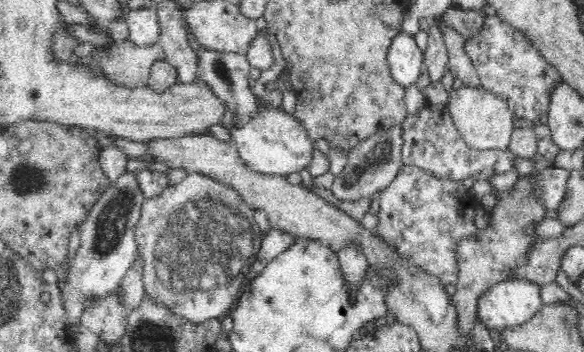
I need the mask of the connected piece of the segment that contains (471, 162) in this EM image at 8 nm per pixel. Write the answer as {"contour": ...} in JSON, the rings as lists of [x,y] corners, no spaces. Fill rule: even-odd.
{"contour":[[[426,101],[420,117],[406,117],[402,129],[404,129],[402,163],[422,167],[440,179],[446,178],[452,182],[465,178],[472,178],[475,181],[490,180],[494,174],[516,170],[516,156],[509,148],[479,151],[470,147],[454,127],[447,105],[432,105]]]}

